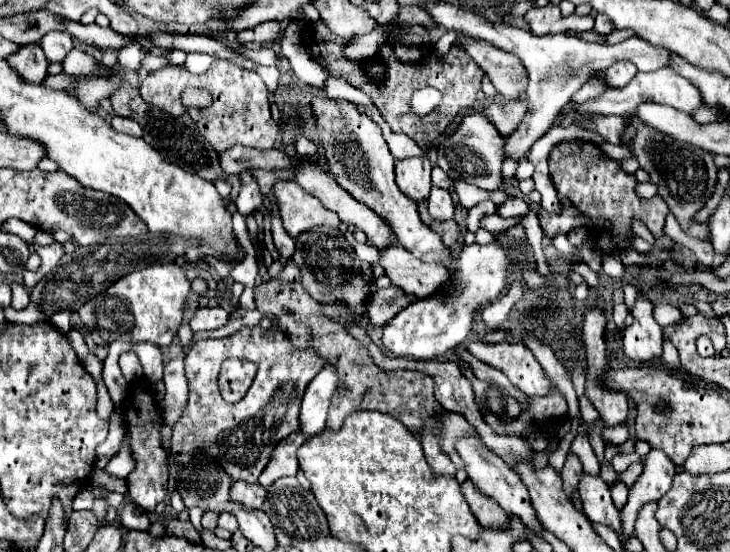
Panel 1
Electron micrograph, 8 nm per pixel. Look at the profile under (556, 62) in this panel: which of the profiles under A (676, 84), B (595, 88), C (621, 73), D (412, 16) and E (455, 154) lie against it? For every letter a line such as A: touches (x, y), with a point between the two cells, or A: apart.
A: touches (653, 70)
B: touches (579, 88)
C: touches (622, 60)
D: touches (431, 15)
E: touches (502, 149)

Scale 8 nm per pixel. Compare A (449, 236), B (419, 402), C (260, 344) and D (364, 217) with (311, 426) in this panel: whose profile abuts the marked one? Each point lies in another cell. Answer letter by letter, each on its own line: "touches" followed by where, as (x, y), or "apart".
A: apart
B: touches (332, 392)
C: touches (303, 395)
D: apart

